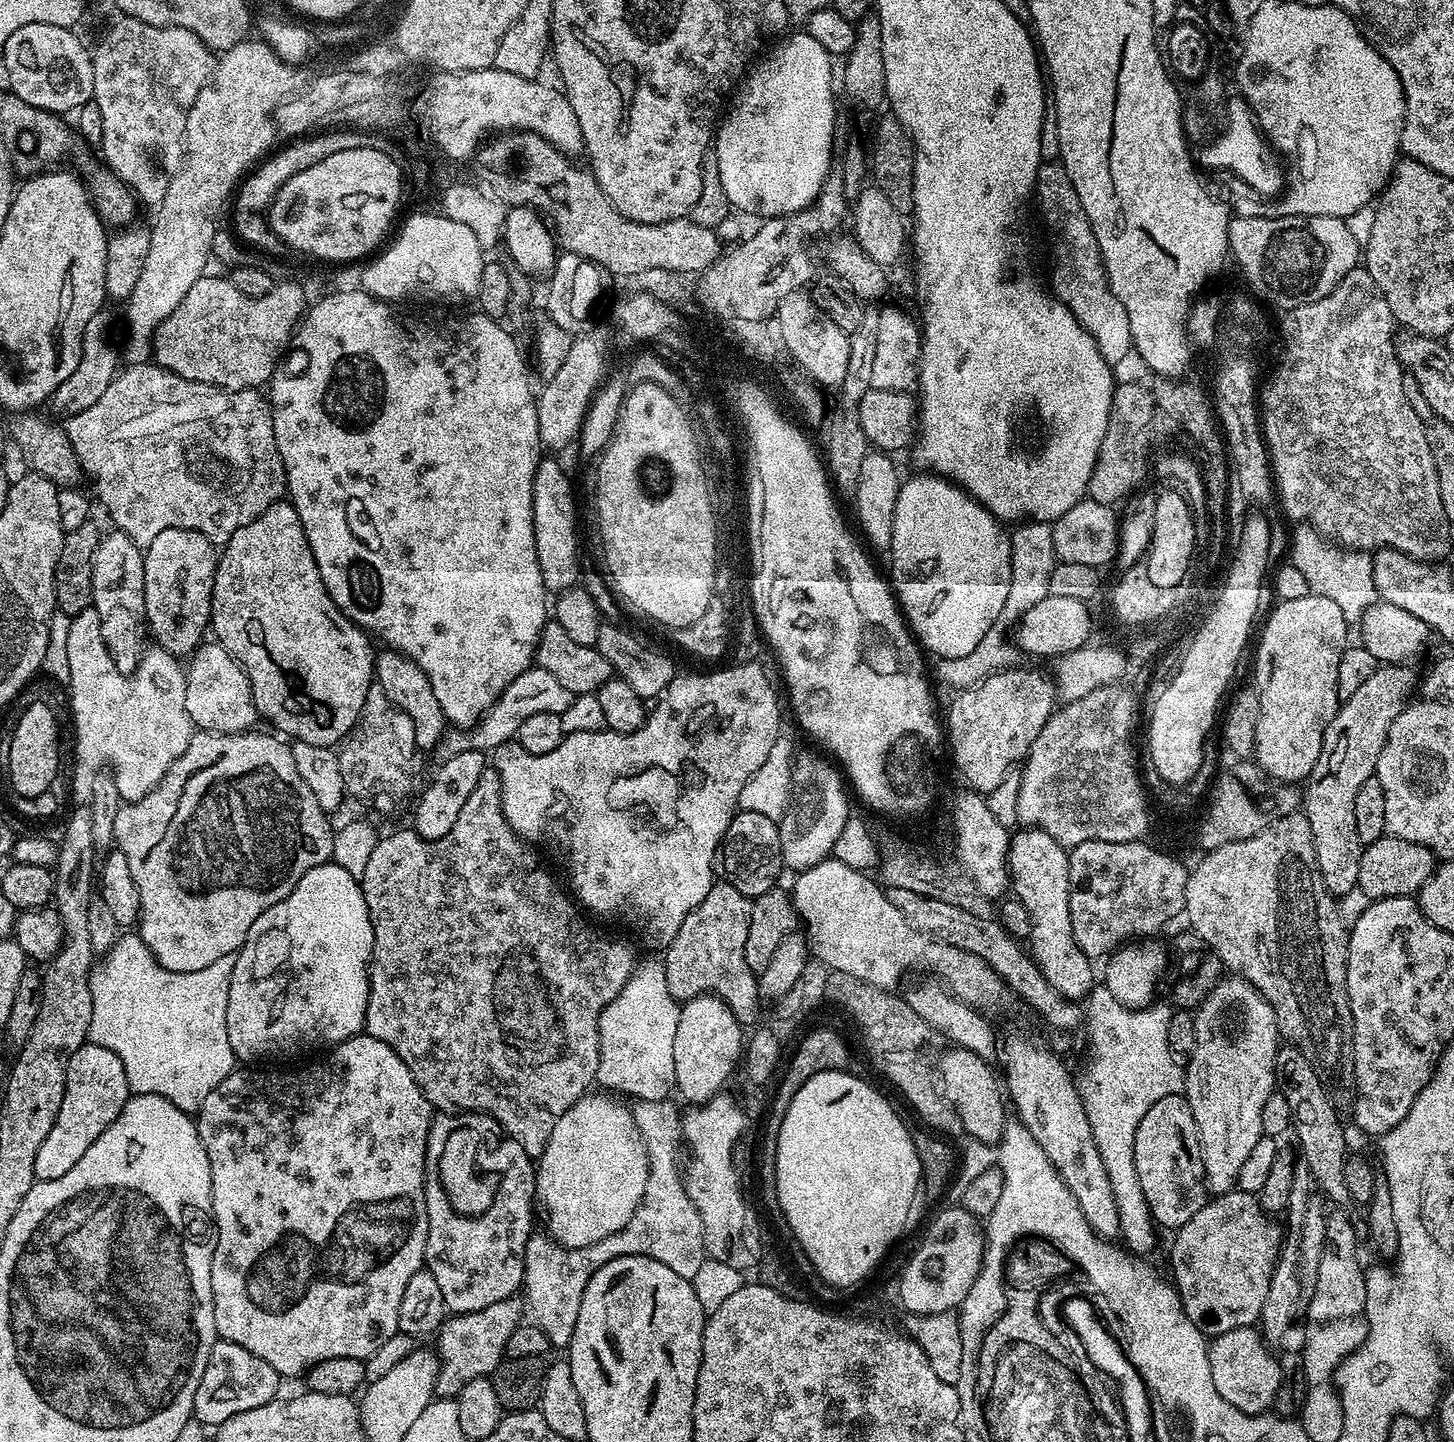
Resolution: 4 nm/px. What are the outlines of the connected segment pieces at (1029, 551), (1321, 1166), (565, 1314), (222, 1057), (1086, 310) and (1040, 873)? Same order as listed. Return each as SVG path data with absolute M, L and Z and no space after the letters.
M1024 522L1011 529L1010 539L1010 594L1006 594L1006 606L1002 606L1002 614L996 620L996 627L990 629L986 638L966 654L966 658L940 660L936 672L944 684L949 684L952 690L973 688L975 684L983 682L993 672L1002 672L1017 663L1018 649L1004 631L1011 629L1019 620L1021 614L1030 610L1030 606L1042 602L1048 594L1050 574L1054 574L1054 566L1058 563L1054 540L1052 538L1052 524L1048 522Z
M1284 1046L1276 1053L1276 1083L1278 1096L1284 1099L1292 1124L1296 1127L1296 1140L1300 1143L1302 1162L1307 1166L1313 1183L1334 1202L1337 1209L1348 1210L1354 1201L1345 1182L1345 1162L1348 1150L1344 1142L1344 1128L1340 1116L1328 1097L1329 1089L1314 1070L1310 1058L1295 1046Z
M637 1099L631 1105L632 1116L636 1119L646 1146L648 1181L642 1202L634 1210L630 1222L622 1226L622 1230L602 1238L602 1242L581 1248L565 1248L547 1234L533 1234L528 1239L524 1251L522 1292L526 1297L526 1308L531 1319L542 1330L542 1334L546 1334L553 1349L567 1349L572 1341L574 1322L578 1322L578 1306L582 1306L586 1282L590 1282L594 1270L606 1266L606 1262L623 1256L645 1256L662 1262L662 1266L670 1266L674 1274L693 1281L706 1259L702 1218L684 1189L680 1130L682 1112L672 1103L671 1099Z
M132 934L132 936L121 935L116 943L99 957L98 962L93 963L92 972L88 975L90 998L92 999L92 1017L90 1018L88 1040L98 1046L106 1046L106 1050L114 1050L114 1054L118 1054L118 1059L122 1062L122 1070L126 1070L129 1093L158 1094L170 1102L174 1102L174 1106L178 1106L178 1110L195 1114L200 1111L202 1102L206 1102L210 1090L214 1090L214 1086L218 1086L218 1082L222 1082L222 1078L226 1078L234 1071L238 1061L230 1046L230 1038L226 1034L226 1002L230 998L230 974L234 974L235 961L236 953L231 952L226 954L226 958L218 958L218 962L214 962L214 966L206 966L206 970L171 972L156 961L152 956L152 951L141 942L139 935Z
M1059 162L1041 163L1034 192L1038 200L1040 196L1044 220L1056 243L1056 269L1052 272L1051 291L1094 338L1104 361L1111 365L1120 363L1133 349L1130 318L1126 318L1126 306L1122 306L1122 302L1118 302L1110 290L1090 218L1086 218L1086 210L1082 210L1082 202L1078 202L1074 182L1070 182L1064 165Z
M1021 827L1008 846L1008 875L1015 899L1029 912L1026 937L1030 955L1058 994L1071 1001L1083 1001L1094 987L1090 957L1074 942L1070 926L1070 866L1068 852L1046 830Z

